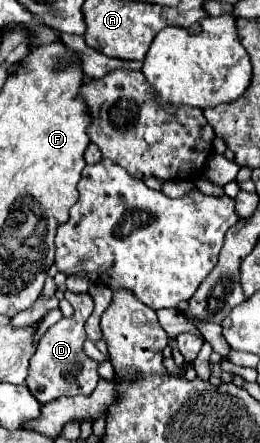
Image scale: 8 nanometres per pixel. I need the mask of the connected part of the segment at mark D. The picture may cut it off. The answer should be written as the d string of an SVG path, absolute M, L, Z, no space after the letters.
M65 291L65 299L73 305L75 315L73 317L63 317L59 323L55 323L53 327L47 329L47 333L43 335L43 339L37 345L35 355L29 361L29 375L27 375L27 387L29 391L35 395L35 399L39 403L49 403L59 399L61 395L65 397L75 397L75 395L89 395L97 383L99 383L99 375L97 375L97 361L89 359L83 353L83 343L87 339L85 333L85 323L89 319L89 315L93 313L93 301L91 295L75 295Z

